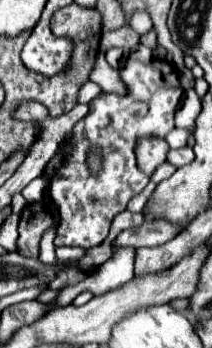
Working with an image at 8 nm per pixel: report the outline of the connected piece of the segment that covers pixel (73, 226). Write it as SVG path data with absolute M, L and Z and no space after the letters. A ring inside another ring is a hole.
M128 57L124 67L120 67L120 79L126 85L126 95L102 91L98 97L94 97L88 103L90 113L74 125L64 151L58 151L56 157L50 159L50 165L46 165L44 173L50 181L48 193L60 209L60 227L54 239L56 245L84 249L100 245L108 235L114 215L124 211L128 201L148 185L150 179L146 179L146 175L136 167L134 147L144 137L166 137L172 131L178 95L184 95L178 75L176 87L172 87L164 79L162 67L174 71L174 67L162 59L138 61ZM88 143L100 145L104 153L102 171L94 177L88 177L86 167Z

